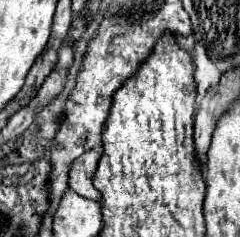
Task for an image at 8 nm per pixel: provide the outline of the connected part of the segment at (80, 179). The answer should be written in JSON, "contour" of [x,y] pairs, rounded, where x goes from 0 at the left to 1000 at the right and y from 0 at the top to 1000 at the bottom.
{"contour":[[[400,629],[358,637],[350,654],[333,654],[300,688],[300,713],[283,730],[283,755],[292,755],[283,781],[292,781],[292,797],[317,806],[342,831],[392,840],[392,848],[417,848],[417,814],[400,814],[400,797],[383,781],[383,730],[408,705],[408,671],[417,671],[417,646]]]}

